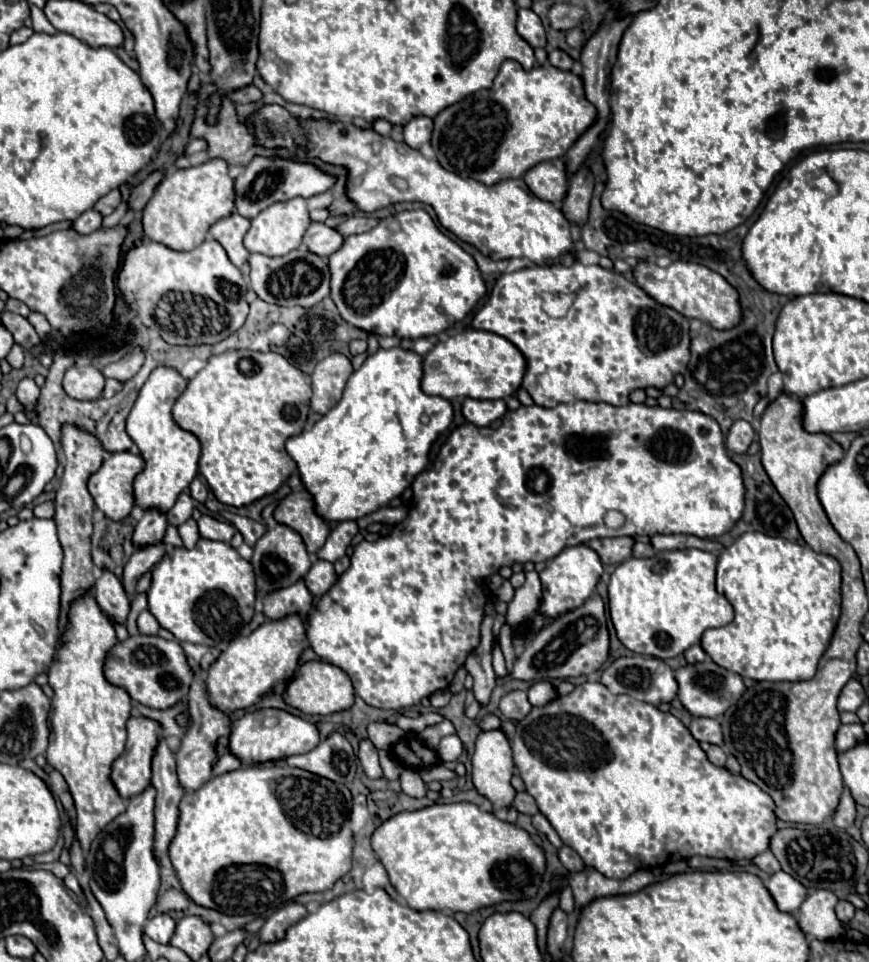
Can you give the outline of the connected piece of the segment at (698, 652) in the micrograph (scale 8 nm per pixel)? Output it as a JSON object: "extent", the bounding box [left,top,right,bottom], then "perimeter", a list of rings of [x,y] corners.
{"extent":[685,644,707,664],"perimeter":[[[695,644],[695,646],[691,646],[691,648],[685,650],[685,660],[687,660],[689,664],[703,662],[705,658],[707,658],[707,654],[705,654],[705,650],[703,650],[699,644]]]}

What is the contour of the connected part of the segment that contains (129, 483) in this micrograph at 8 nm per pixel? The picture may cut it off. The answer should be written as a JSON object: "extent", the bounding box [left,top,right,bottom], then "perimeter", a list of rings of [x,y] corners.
{"extent":[89,452,145,520],"perimeter":[[[131,452],[107,454],[101,468],[89,478],[89,492],[95,506],[109,520],[123,520],[131,514],[135,506],[133,480],[145,468],[141,456]]]}

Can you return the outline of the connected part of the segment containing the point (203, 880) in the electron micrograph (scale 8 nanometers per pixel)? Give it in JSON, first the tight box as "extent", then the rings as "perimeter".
{"extent":[169,766,353,916],"perimeter":[[[253,766],[253,768],[239,768],[221,776],[211,778],[207,784],[203,784],[197,792],[185,794],[181,800],[181,816],[177,824],[177,834],[169,846],[169,858],[171,864],[183,884],[183,890],[187,896],[205,906],[219,910],[223,914],[235,916],[235,914],[253,914],[253,916],[269,916],[277,908],[281,908],[285,902],[293,900],[299,894],[305,892],[325,892],[333,888],[333,884],[343,878],[351,870],[351,848],[353,848],[353,832],[351,832],[351,806],[353,806],[353,796],[345,784],[331,782],[327,778],[315,776],[311,772],[305,772],[301,768],[289,768],[289,766]]]}

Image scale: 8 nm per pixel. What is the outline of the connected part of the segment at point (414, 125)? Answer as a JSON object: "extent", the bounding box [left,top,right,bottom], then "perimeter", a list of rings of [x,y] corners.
{"extent":[403,116,433,148],"perimeter":[[[419,116],[405,126],[403,136],[411,148],[421,148],[421,144],[431,140],[431,132],[433,132],[433,120],[427,116]]]}

